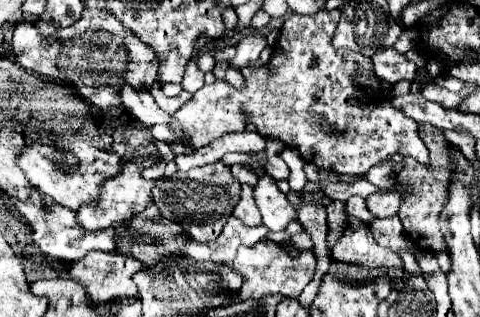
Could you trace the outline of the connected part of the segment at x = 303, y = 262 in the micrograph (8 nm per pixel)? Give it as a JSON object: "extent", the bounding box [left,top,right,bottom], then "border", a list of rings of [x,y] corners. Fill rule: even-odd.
{"extent":[231,239,315,301],"border":[[[263,239],[257,247],[243,247],[237,259],[231,263],[231,269],[243,277],[241,289],[233,291],[233,301],[247,301],[247,299],[263,299],[271,295],[301,295],[303,287],[315,275],[315,257],[309,251],[303,251],[299,257],[289,257],[285,251],[271,239]]]}

